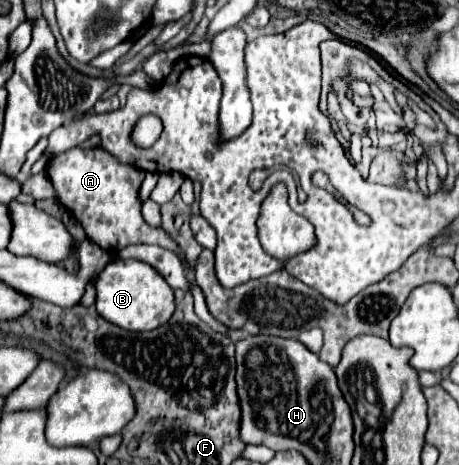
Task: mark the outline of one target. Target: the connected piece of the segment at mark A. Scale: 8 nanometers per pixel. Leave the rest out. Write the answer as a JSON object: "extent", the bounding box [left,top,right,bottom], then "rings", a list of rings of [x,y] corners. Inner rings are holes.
{"extent":[48,147,180,255],"rings":[[[102,147],[96,149],[70,149],[68,153],[60,153],[50,159],[48,177],[56,189],[58,201],[80,221],[86,237],[102,249],[124,249],[134,243],[160,245],[164,249],[172,249],[178,255],[180,247],[168,237],[164,229],[150,227],[140,215],[138,191],[144,181],[144,171],[120,163],[116,157],[106,153]]]}

